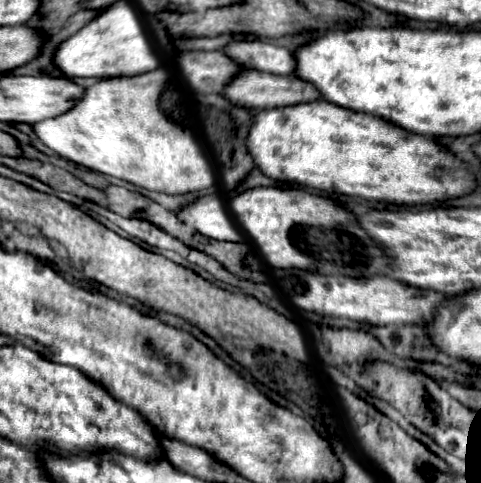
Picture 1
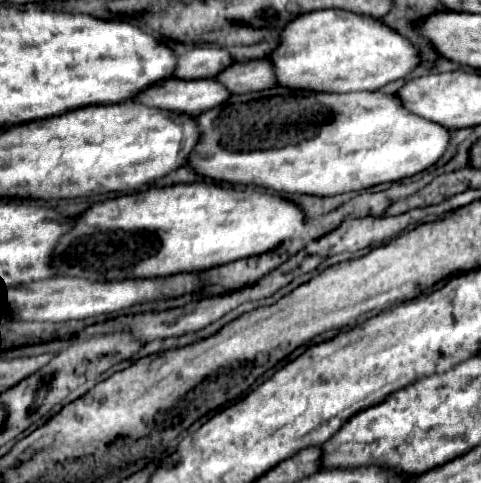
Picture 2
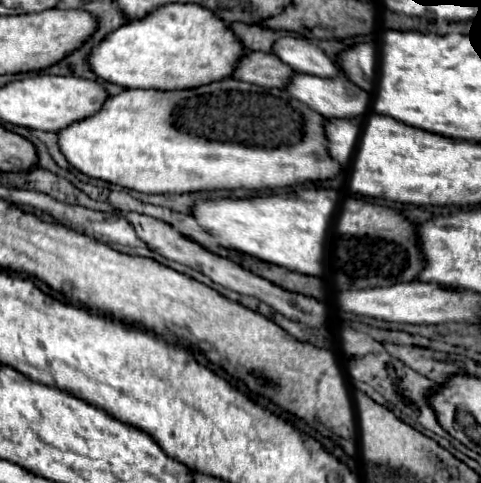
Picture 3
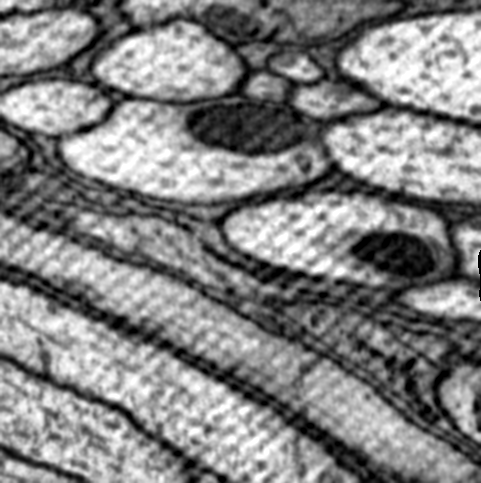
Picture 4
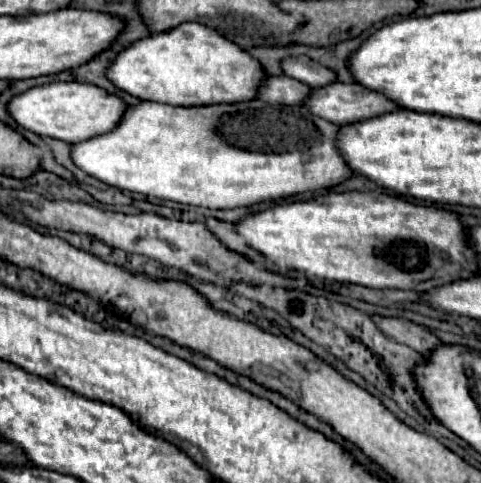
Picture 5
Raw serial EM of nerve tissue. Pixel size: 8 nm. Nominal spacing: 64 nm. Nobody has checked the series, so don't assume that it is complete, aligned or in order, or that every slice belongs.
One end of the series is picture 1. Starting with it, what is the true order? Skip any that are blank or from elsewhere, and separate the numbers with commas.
1, 2, 3, 4, 5

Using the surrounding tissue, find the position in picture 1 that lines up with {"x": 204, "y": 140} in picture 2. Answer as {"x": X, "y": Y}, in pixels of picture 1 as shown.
{"x": 255, "y": 146}

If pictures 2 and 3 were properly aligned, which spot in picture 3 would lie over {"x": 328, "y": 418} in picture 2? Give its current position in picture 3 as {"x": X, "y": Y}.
{"x": 174, "y": 438}

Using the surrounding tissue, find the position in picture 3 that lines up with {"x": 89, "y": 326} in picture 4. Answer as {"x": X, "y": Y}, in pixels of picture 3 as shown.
{"x": 95, "y": 329}

